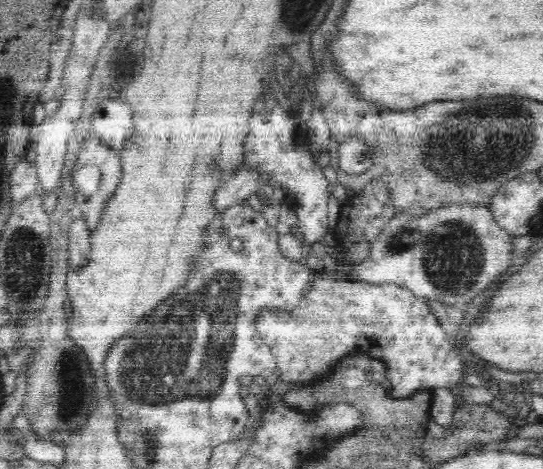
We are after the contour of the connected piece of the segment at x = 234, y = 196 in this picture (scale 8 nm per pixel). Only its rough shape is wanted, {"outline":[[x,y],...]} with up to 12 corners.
{"outline":[[241,169],[215,194],[217,214],[262,190],[257,169]]}

